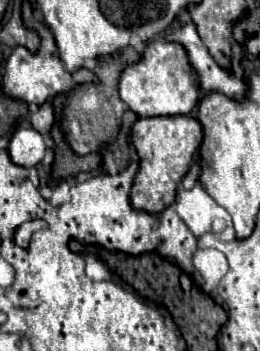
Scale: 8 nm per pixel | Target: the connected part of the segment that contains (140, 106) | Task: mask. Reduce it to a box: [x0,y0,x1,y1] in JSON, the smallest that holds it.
[119,39,199,117]

